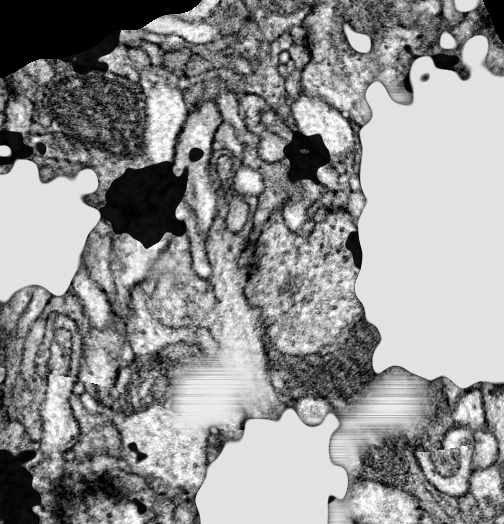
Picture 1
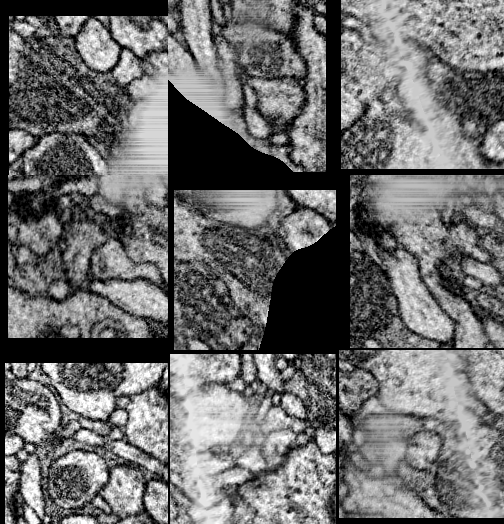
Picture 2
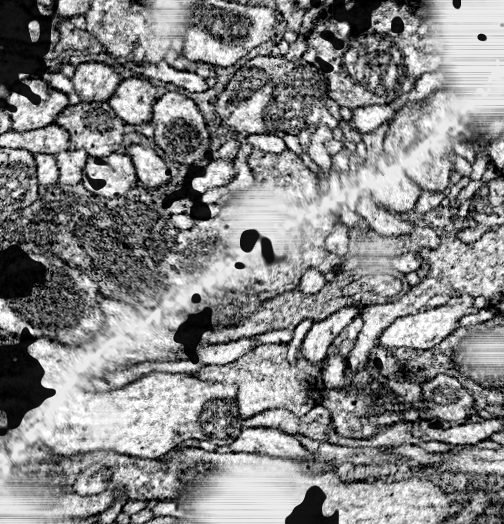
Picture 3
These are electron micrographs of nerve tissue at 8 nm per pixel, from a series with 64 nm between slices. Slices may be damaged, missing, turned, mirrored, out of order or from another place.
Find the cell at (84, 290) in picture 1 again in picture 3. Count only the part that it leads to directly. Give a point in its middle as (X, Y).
(276, 443)

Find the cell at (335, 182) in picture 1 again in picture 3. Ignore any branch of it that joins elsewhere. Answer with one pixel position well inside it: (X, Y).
(385, 223)

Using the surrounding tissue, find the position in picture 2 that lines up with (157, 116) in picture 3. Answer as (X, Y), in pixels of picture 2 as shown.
(102, 482)

